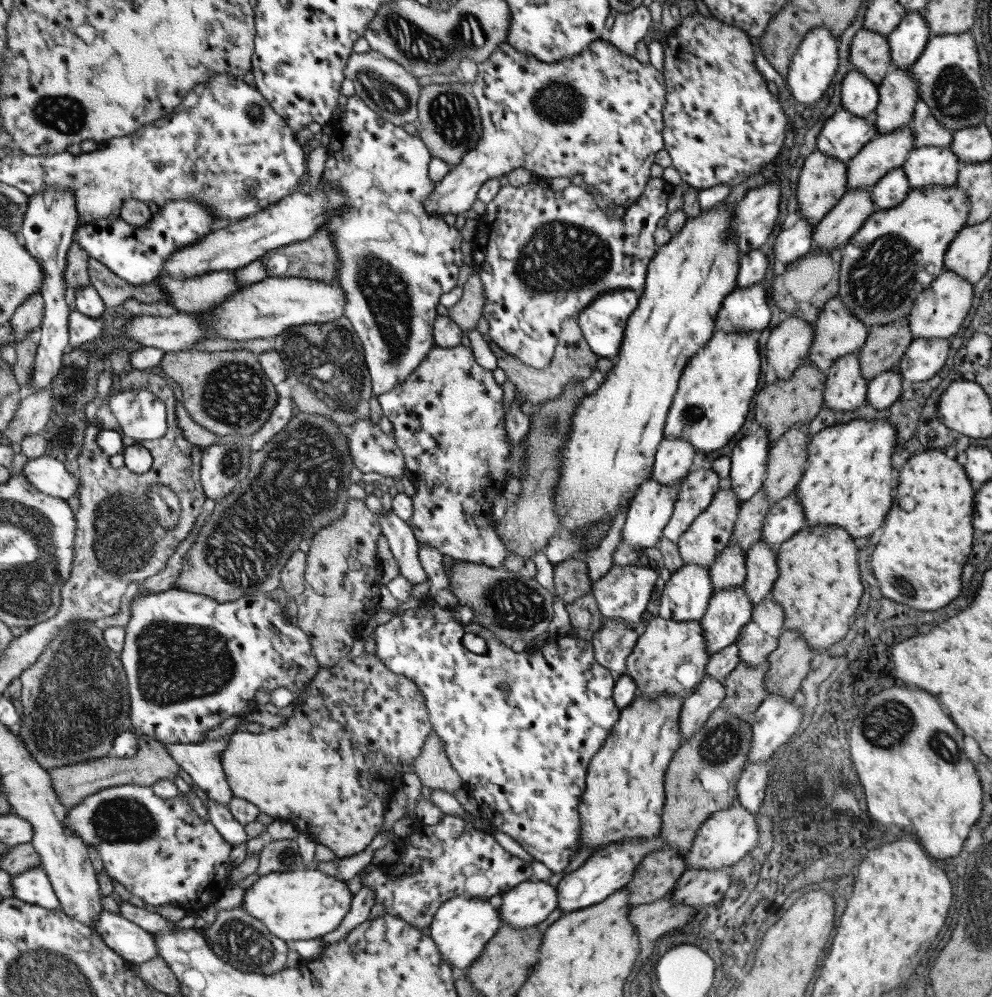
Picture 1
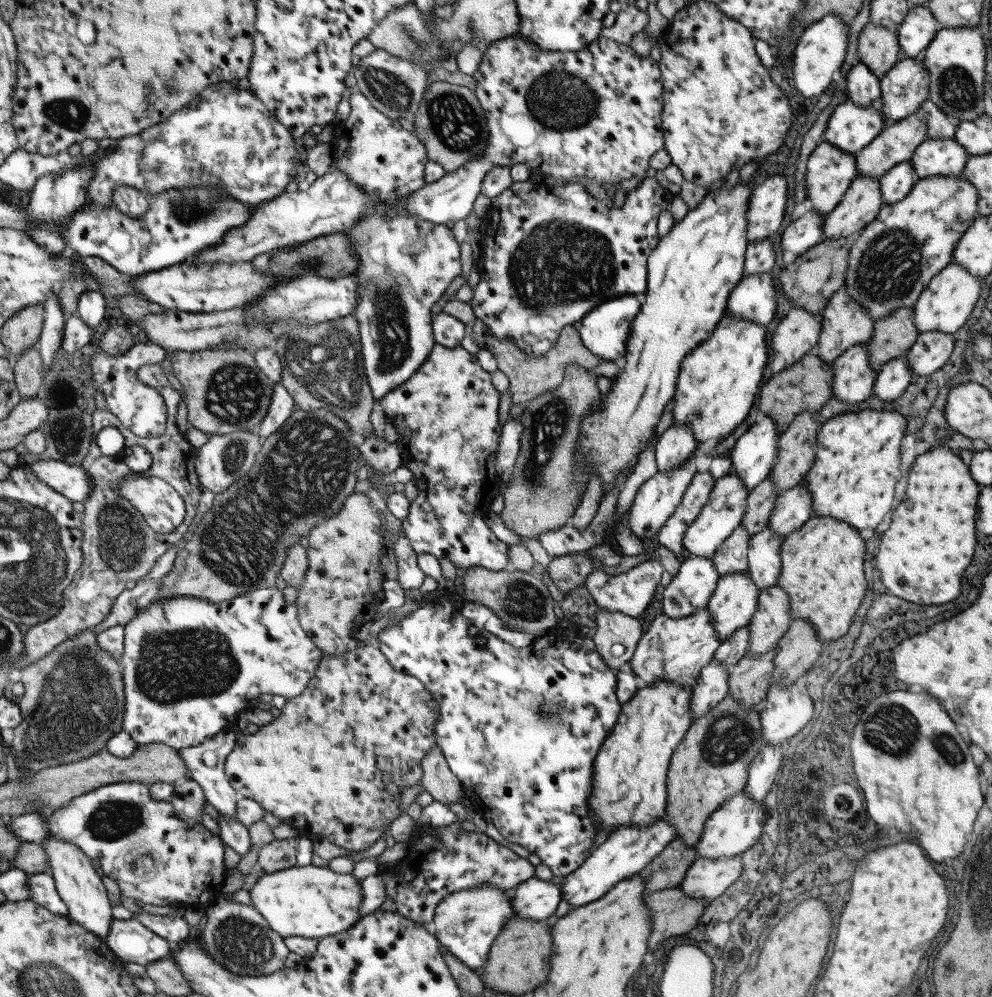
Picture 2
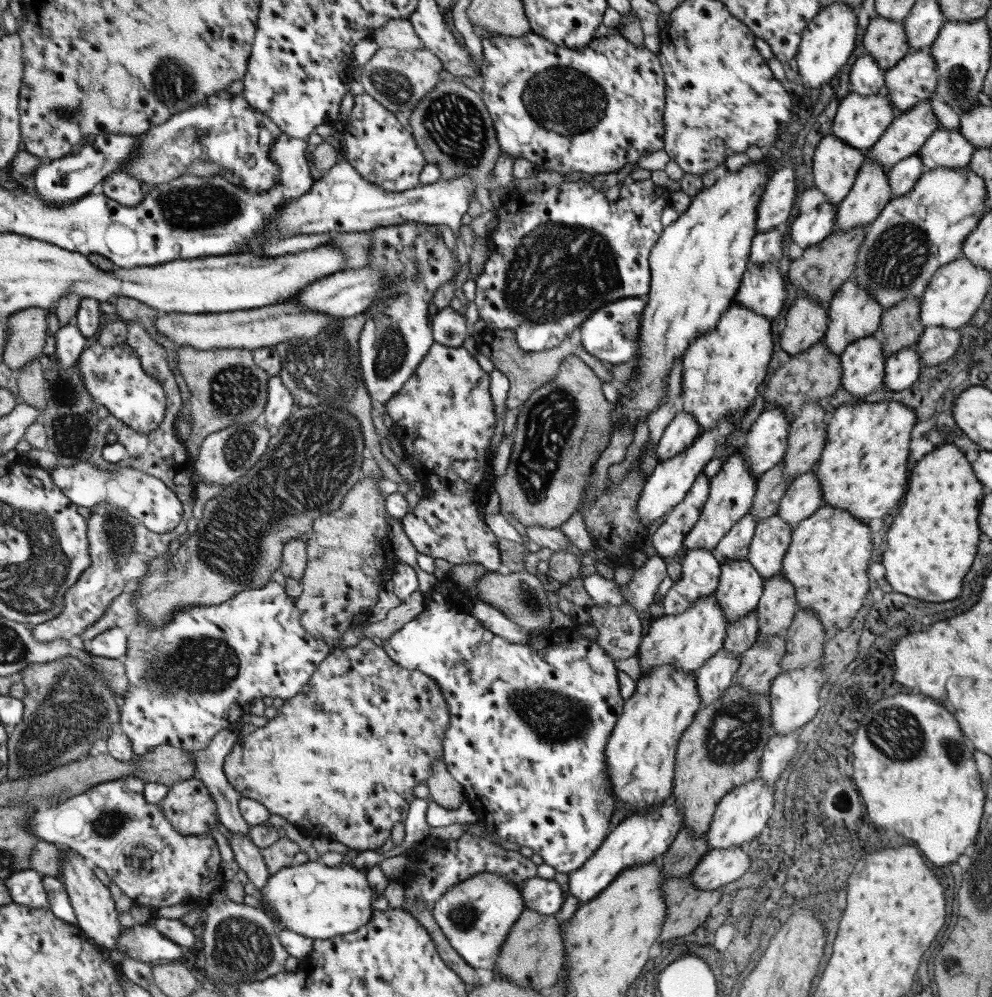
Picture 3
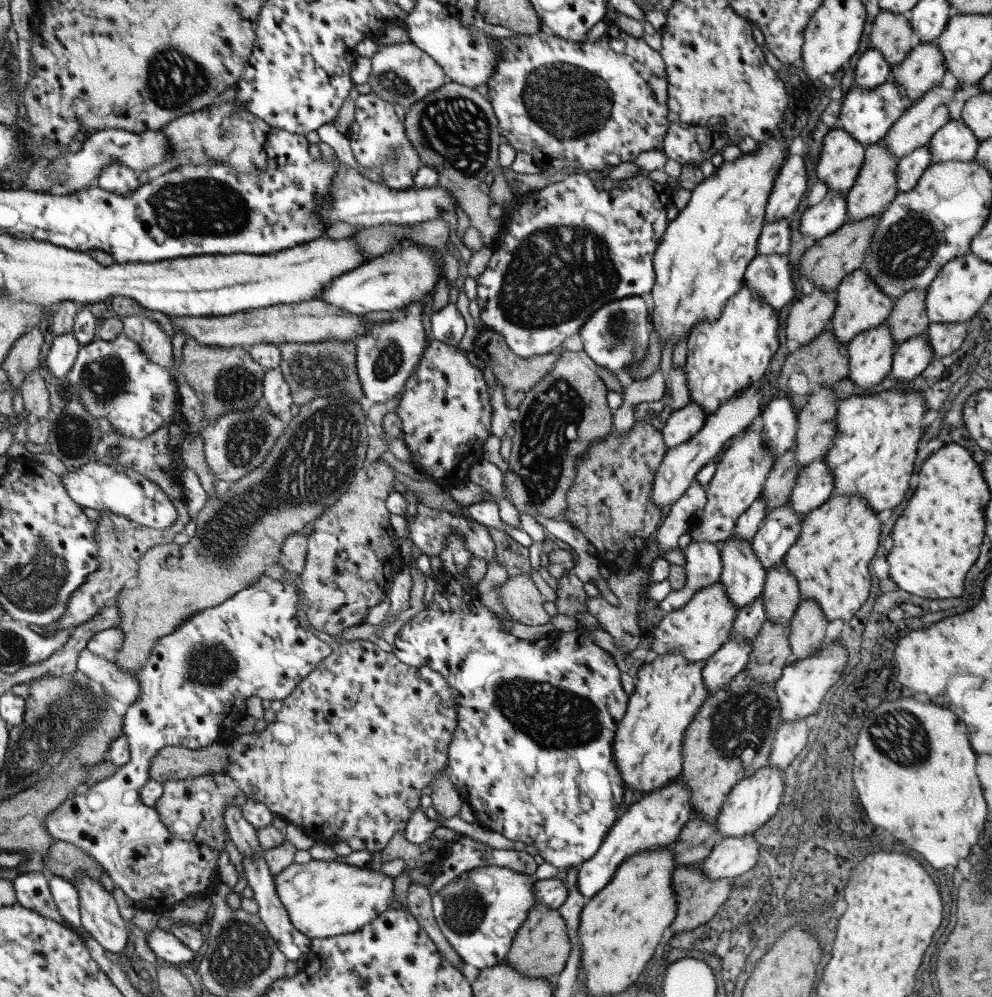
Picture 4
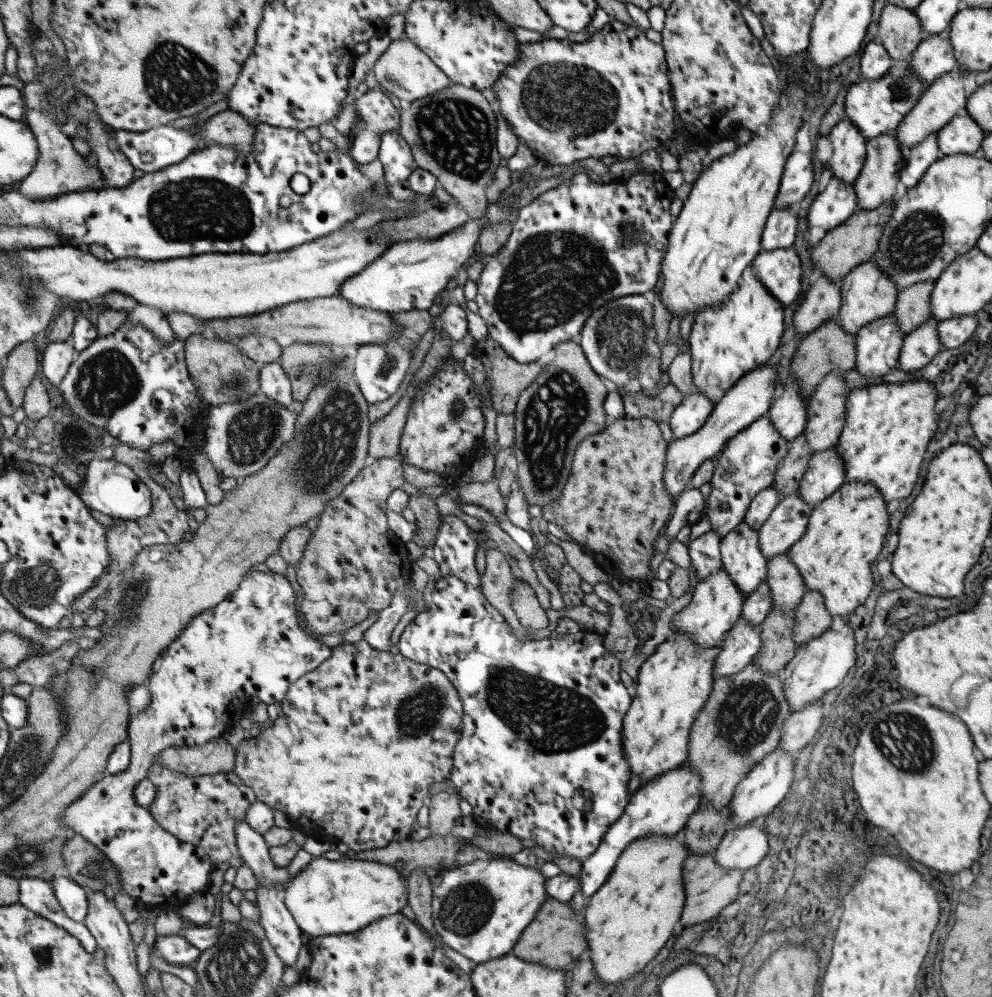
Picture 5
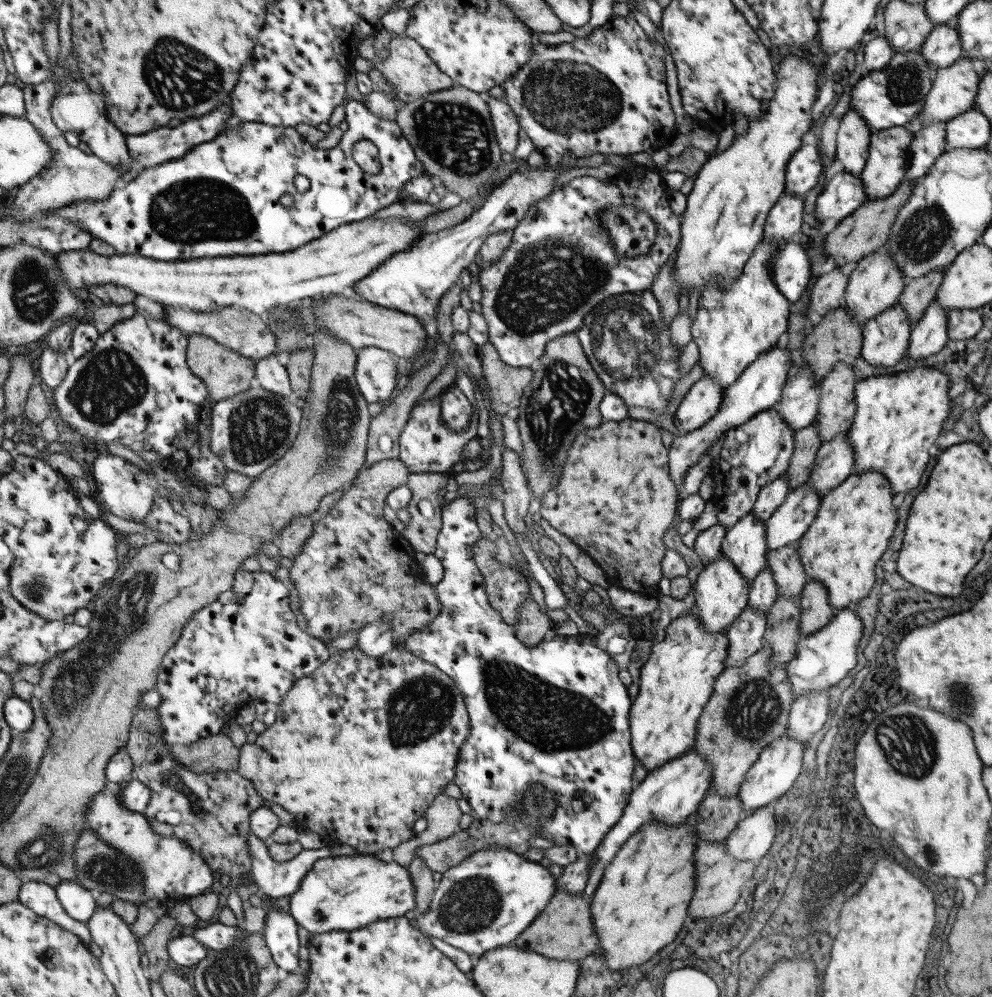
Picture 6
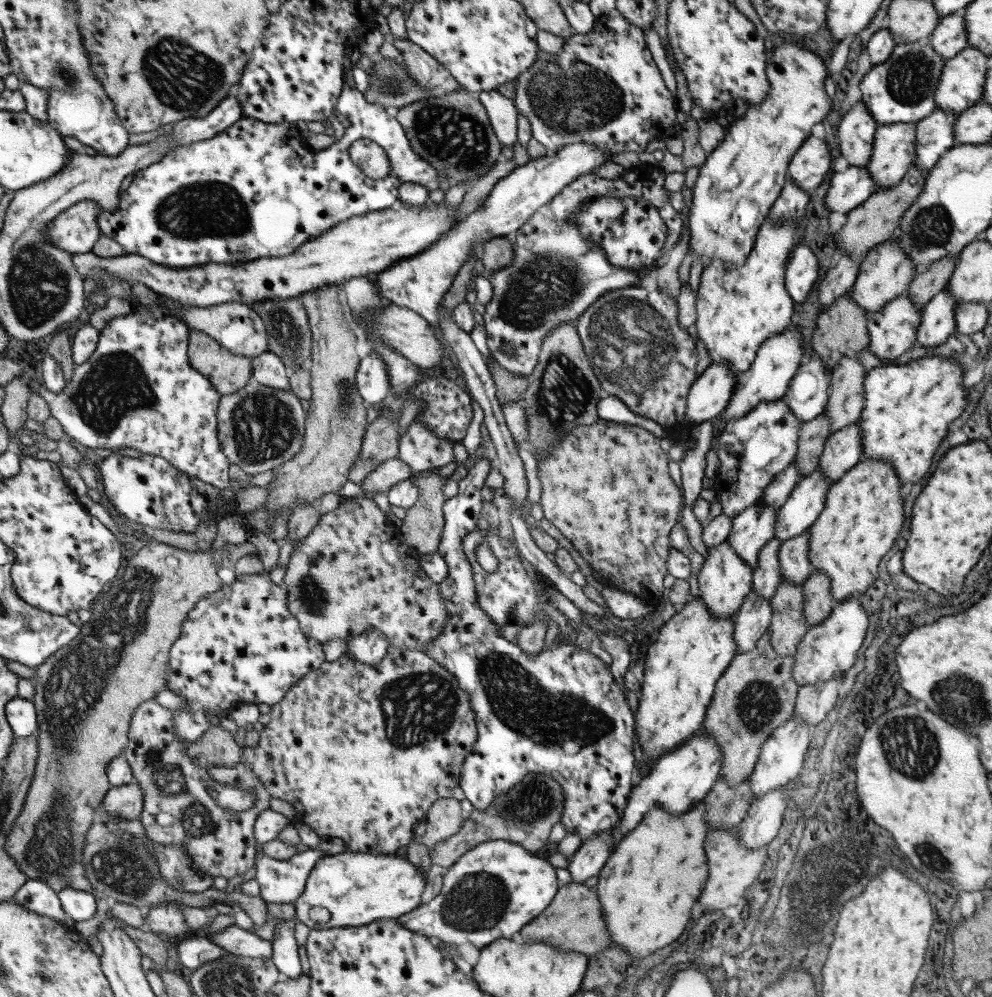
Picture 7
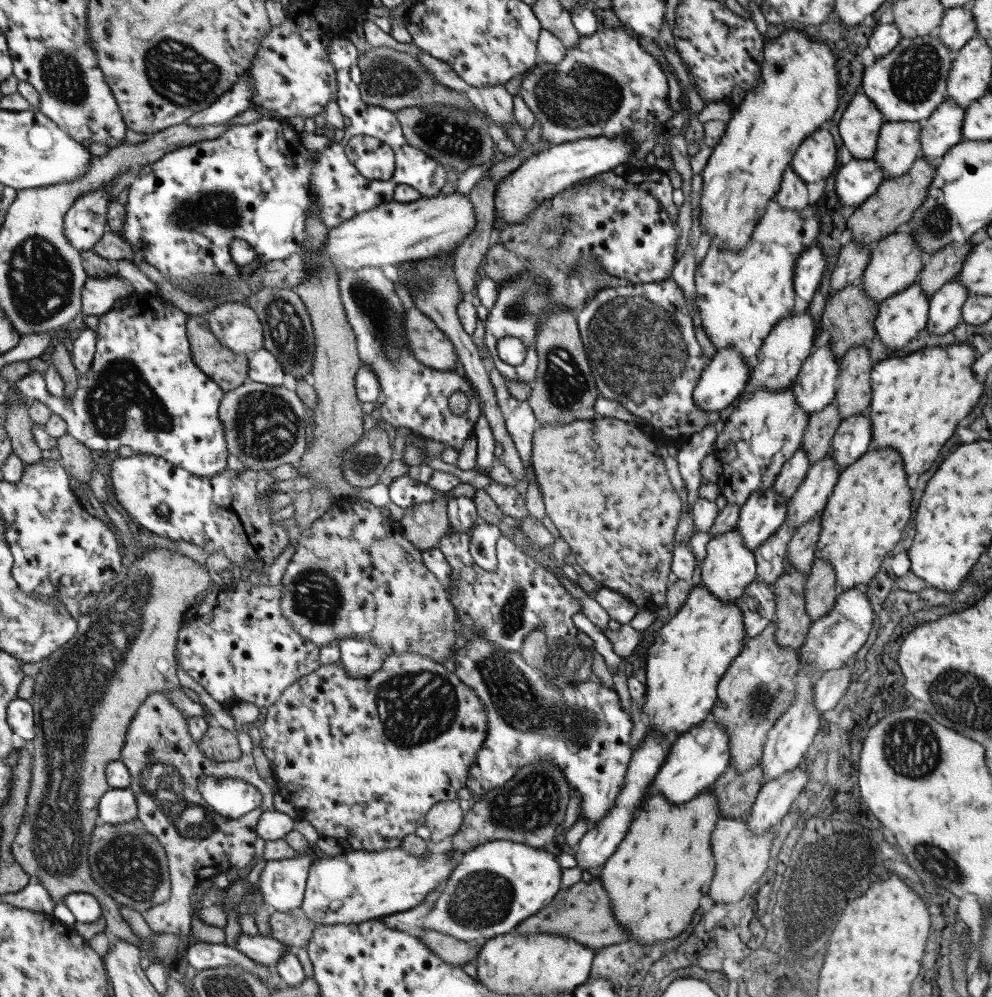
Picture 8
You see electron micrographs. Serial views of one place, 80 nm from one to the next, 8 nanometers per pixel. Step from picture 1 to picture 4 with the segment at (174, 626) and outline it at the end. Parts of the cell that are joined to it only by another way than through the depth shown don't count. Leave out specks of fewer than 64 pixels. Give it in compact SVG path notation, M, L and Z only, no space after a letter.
M261 575L255 583L250 584L246 588L243 588L240 592L237 592L233 597L225 600L222 604L211 608L204 608L200 611L194 612L193 616L185 618L171 634L159 638L157 642L150 648L149 656L145 661L145 664L136 672L134 676L137 679L139 685L139 696L137 700L128 706L125 710L125 714L122 717L122 734L127 739L128 749L130 752L128 761L120 766L111 776L105 777L103 780L99 780L90 786L83 787L77 793L72 794L69 798L65 799L63 803L58 804L57 808L54 808L44 820L44 829L47 833L57 839L69 844L74 844L77 848L80 848L85 854L88 854L104 872L111 878L115 886L119 887L137 906L147 906L147 908L155 908L155 906L161 906L161 908L169 908L169 906L179 903L188 896L193 894L208 895L212 892L216 885L221 882L219 880L219 870L217 868L218 852L211 848L208 844L197 843L195 841L185 842L175 838L169 833L169 829L160 821L157 811L146 804L141 802L139 791L145 784L145 781L149 780L147 769L149 761L155 753L164 746L178 746L183 748L189 748L189 750L197 750L209 746L217 740L218 736L221 736L223 732L231 730L233 726L237 726L237 722L241 720L241 716L246 714L245 712L245 700L250 696L260 698L261 700L271 701L283 701L289 693L295 689L295 685L305 676L309 674L316 666L323 660L333 649L327 643L318 640L307 630L303 630L299 626L299 620L297 619L297 609L295 605L297 602L297 596L294 589L283 580L272 580L268 576Z

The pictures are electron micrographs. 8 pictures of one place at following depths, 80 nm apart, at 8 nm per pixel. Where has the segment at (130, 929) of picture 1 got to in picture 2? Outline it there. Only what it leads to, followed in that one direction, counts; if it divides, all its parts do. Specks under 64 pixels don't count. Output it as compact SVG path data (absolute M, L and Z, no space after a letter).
M113 917L103 941L122 962L146 965L170 956L171 944L133 919Z

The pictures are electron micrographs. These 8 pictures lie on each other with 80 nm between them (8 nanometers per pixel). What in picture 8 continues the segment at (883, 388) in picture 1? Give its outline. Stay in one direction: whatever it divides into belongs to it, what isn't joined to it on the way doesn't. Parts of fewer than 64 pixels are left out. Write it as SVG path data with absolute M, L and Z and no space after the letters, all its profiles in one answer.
M957 275L943 284L928 298L925 332L945 334L953 330L961 321L961 305L967 296L965 287L958 281Z

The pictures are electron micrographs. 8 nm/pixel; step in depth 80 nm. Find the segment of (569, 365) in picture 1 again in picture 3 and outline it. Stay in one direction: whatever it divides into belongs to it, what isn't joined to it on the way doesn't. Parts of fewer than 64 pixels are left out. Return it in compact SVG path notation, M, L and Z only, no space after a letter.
M485 329L478 334L472 334L477 351L476 354L483 354L485 358L491 360L494 369L502 372L508 380L508 391L506 392L506 399L504 402L504 407L506 409L519 408L534 390L537 390L537 388L543 384L553 382L555 375L558 373L558 368L562 363L561 361L563 361L565 357L569 357L569 355L574 355L577 359L580 359L601 381L614 382L611 373L609 373L610 366L599 360L593 359L593 356L589 356L581 345L573 345L568 335L569 334L563 337L563 340L551 350L538 353L527 353L519 350L517 343L513 338L508 336L506 331Z

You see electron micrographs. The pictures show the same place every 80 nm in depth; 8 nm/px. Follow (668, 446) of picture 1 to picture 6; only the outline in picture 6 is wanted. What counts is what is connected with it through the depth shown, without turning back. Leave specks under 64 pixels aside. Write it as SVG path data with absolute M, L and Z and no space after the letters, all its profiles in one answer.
M708 376L693 383L672 416L675 428L685 434L703 426L720 407L724 390Z

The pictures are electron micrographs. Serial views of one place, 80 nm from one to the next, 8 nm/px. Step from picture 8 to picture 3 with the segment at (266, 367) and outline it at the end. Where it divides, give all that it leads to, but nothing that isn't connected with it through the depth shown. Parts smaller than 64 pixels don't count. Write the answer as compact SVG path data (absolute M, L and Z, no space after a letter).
M278 375L268 377L266 403L263 407L264 423L272 435L283 424L293 410L293 400Z

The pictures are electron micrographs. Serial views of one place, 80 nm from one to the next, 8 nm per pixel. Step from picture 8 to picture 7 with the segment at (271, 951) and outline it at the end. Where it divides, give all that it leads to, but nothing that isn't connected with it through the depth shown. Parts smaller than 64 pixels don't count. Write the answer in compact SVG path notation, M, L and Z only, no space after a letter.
M229 925L216 933L205 936L209 942L222 948L227 953L233 953L240 958L269 959L271 954L270 941L255 936L252 932L245 931L236 925Z

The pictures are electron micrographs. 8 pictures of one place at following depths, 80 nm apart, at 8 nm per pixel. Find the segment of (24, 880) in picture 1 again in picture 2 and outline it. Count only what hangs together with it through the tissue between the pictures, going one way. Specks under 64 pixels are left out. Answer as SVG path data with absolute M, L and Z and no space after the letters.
M33 873L26 880L28 899L56 915L67 917L67 907L57 894L53 879L47 873Z

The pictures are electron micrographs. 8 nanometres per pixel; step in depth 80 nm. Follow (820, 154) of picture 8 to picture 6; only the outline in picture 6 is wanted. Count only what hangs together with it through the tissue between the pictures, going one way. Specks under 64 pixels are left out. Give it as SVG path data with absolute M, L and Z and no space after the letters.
M802 144L789 158L784 170L784 191L803 195L811 190L821 174L819 145Z

